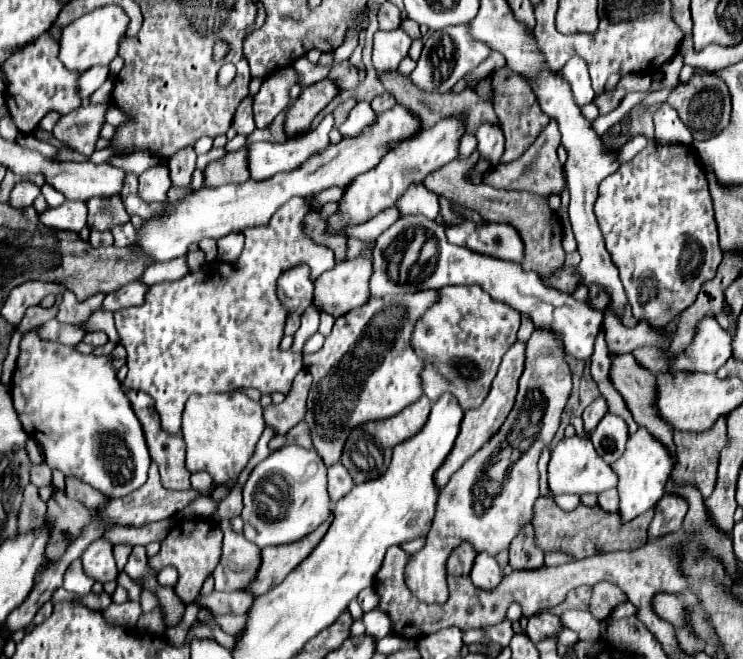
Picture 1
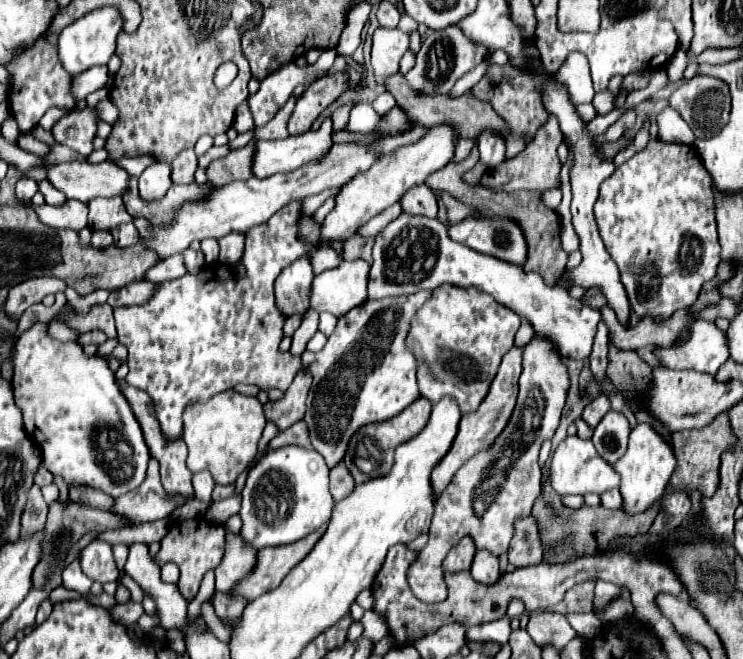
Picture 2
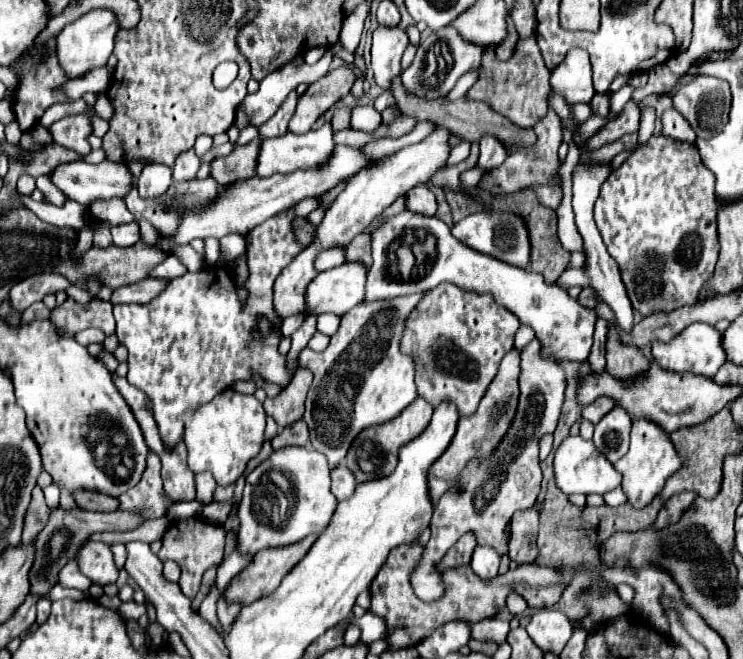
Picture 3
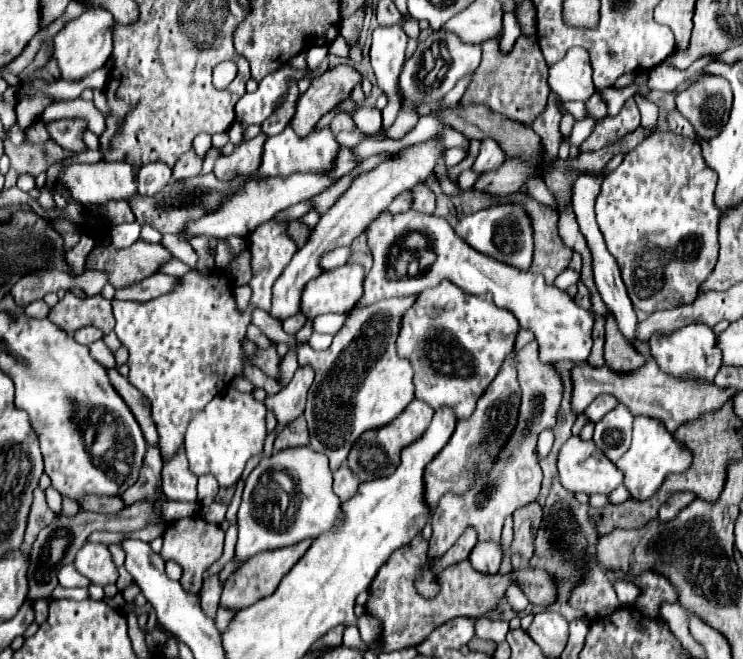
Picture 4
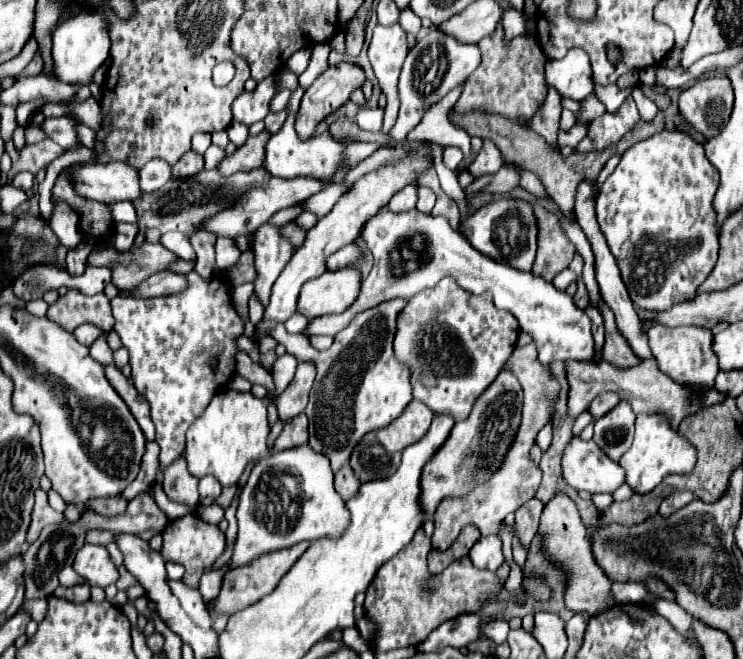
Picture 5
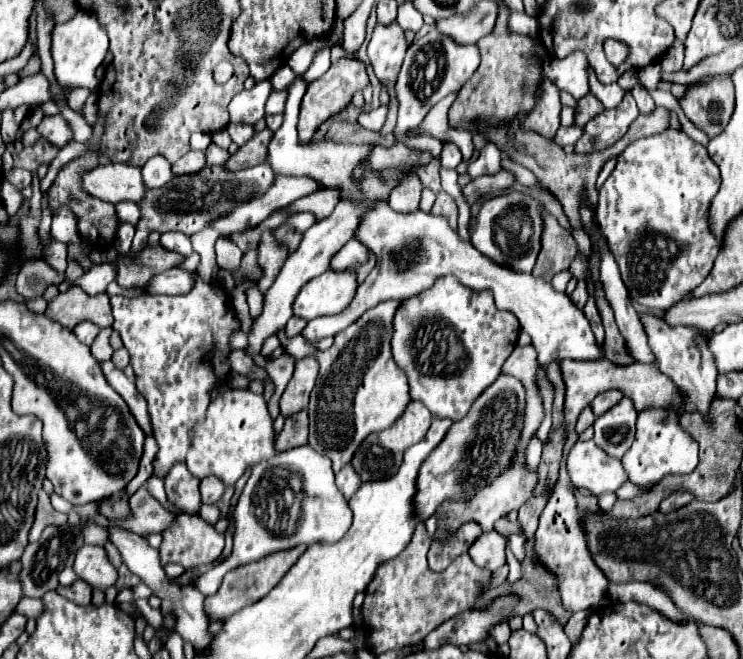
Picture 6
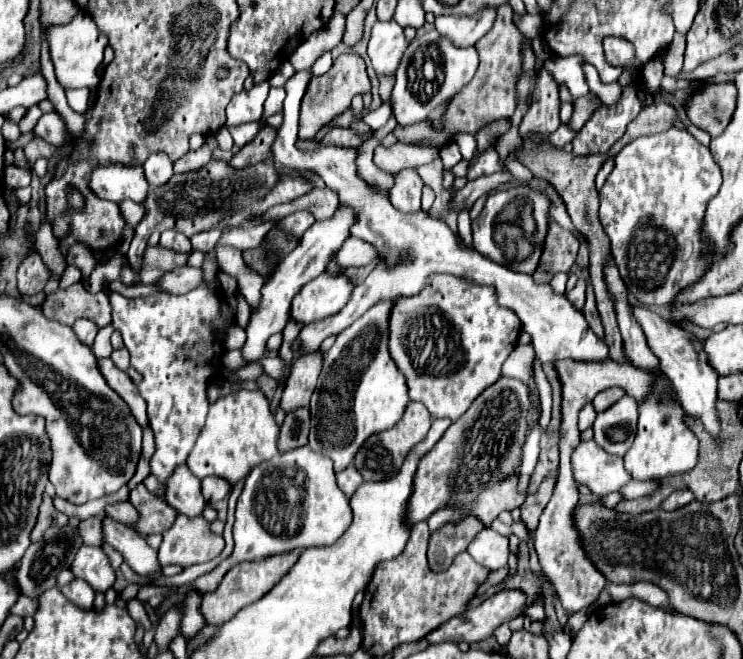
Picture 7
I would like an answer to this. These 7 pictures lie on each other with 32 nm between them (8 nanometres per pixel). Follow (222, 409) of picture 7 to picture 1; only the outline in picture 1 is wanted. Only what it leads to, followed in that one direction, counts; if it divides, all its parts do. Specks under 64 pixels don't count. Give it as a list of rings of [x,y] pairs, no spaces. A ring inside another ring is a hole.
[[[220,392],[192,396],[184,408],[182,438],[186,442],[186,466],[190,472],[206,470],[216,484],[236,480],[254,454],[256,442],[264,430],[262,406],[242,392]]]

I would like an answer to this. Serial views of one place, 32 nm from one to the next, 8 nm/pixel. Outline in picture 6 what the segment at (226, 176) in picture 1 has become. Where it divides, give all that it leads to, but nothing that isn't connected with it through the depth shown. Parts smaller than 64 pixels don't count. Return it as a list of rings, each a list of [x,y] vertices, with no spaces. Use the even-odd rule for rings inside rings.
[[[264,128],[262,132],[258,132],[236,154],[232,154],[232,158],[226,162],[226,168],[228,170],[244,170],[244,168],[262,164],[268,158],[268,144],[270,144],[272,136],[274,136],[274,132],[270,128]]]

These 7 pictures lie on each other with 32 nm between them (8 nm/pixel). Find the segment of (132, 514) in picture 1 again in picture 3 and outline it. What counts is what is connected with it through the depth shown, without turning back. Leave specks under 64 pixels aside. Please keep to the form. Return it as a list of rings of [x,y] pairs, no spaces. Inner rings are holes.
[[[150,450],[142,480],[118,498],[120,510],[138,510],[144,514],[144,518],[162,518],[166,514],[166,508],[170,506],[172,500],[164,496],[160,466],[162,464],[158,454]]]

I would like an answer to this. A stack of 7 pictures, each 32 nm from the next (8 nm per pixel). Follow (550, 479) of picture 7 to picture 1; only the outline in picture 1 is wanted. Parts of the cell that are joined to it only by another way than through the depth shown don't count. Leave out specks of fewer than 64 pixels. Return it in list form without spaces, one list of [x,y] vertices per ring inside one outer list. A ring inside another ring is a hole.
[[[528,522],[528,524],[524,524],[520,528],[520,532],[516,534],[516,538],[512,540],[512,544],[508,548],[508,552],[510,552],[510,566],[514,570],[538,568],[540,564],[544,564],[544,552],[534,542],[536,542],[534,526],[532,526],[532,522]]]

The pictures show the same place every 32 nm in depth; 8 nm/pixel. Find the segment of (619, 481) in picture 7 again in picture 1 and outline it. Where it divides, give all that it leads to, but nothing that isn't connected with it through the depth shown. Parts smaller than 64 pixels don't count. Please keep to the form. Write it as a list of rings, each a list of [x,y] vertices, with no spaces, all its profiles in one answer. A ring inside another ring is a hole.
[[[572,436],[572,438],[564,438],[558,442],[558,446],[554,448],[554,452],[550,454],[550,462],[548,462],[548,486],[554,494],[586,494],[586,492],[594,492],[600,494],[604,490],[616,488],[618,484],[618,476],[614,474],[614,470],[610,468],[610,464],[606,464],[594,450],[590,440]]]

